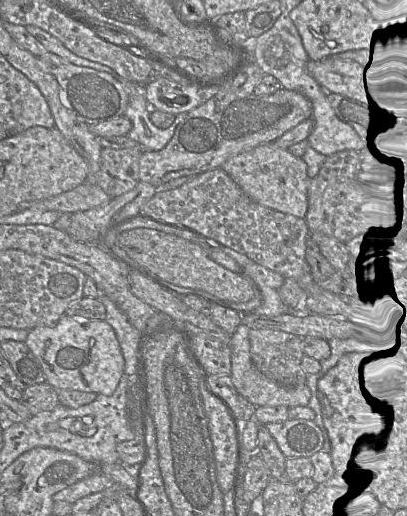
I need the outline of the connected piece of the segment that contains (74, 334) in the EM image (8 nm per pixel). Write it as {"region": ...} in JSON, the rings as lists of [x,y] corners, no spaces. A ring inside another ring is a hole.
{"region":[[[65,314],[53,326],[31,329],[25,343],[39,360],[46,382],[57,390],[111,395],[125,374],[125,359],[116,333],[105,320],[75,318]]]}

